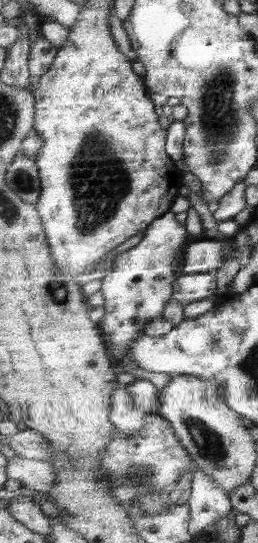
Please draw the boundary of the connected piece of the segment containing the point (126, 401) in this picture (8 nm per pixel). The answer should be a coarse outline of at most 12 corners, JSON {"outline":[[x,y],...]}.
{"outline":[[124,386],[112,393],[111,420],[130,436],[144,429],[148,412],[136,408]]}

